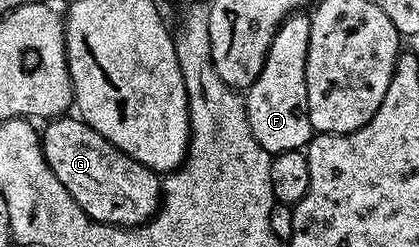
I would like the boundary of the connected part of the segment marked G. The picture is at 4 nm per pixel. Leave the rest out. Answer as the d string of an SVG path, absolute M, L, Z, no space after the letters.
M64 114L52 119L41 132L45 162L49 162L49 170L57 174L57 182L61 182L61 186L65 186L69 194L73 194L73 202L77 202L77 206L81 206L81 210L85 210L85 214L89 214L91 220L111 224L115 228L137 228L140 224L146 224L148 220L153 219L163 199L160 173L129 158L129 154L117 150L117 146L113 146L109 138L97 134L93 126L89 126L81 118L72 116Z

